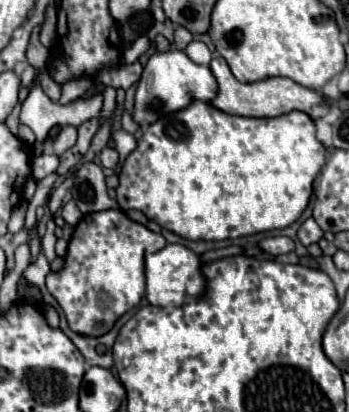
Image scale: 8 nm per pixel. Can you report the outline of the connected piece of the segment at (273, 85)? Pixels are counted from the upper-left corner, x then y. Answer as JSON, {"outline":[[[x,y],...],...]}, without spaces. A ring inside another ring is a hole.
{"outline":[[[212,58],[210,70],[212,70],[212,74],[218,82],[218,94],[210,104],[214,108],[226,112],[226,114],[254,116],[254,118],[274,118],[274,116],[288,114],[292,110],[300,110],[300,112],[306,112],[312,120],[316,120],[320,116],[326,116],[328,110],[330,110],[322,94],[318,94],[316,90],[304,88],[304,86],[300,86],[300,84],[288,80],[288,78],[264,78],[264,80],[258,80],[258,82],[244,84],[244,82],[238,82],[232,76],[224,58]]]}

